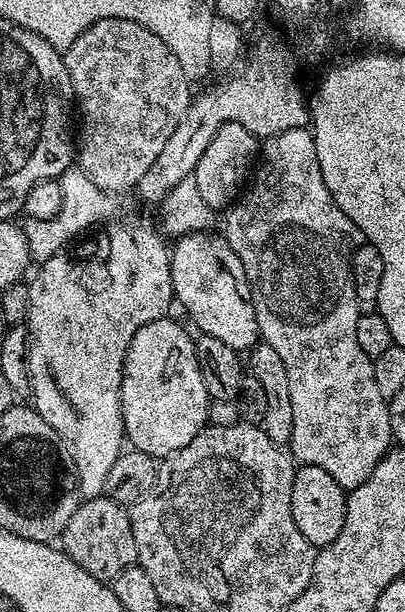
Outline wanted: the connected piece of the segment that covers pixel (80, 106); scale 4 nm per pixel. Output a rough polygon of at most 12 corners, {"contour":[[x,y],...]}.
{"contour":[[92,23],[64,60],[77,168],[133,190],[190,110],[148,27]]}

